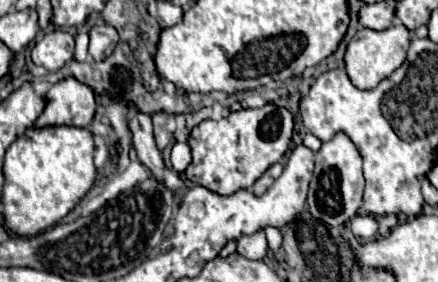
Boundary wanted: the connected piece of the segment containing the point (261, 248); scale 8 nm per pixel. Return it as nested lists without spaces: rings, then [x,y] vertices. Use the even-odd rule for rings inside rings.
[[[265,230],[241,236],[237,240],[237,252],[249,260],[261,260],[267,252],[267,240],[265,240]]]

